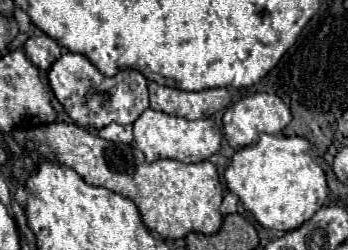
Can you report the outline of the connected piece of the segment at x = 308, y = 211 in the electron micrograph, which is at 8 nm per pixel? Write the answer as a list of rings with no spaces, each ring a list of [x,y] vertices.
[[[262,134],[254,146],[238,150],[224,172],[228,190],[234,192],[242,206],[264,226],[290,232],[302,226],[326,204],[328,184],[324,170],[310,154],[308,140],[300,136]]]

